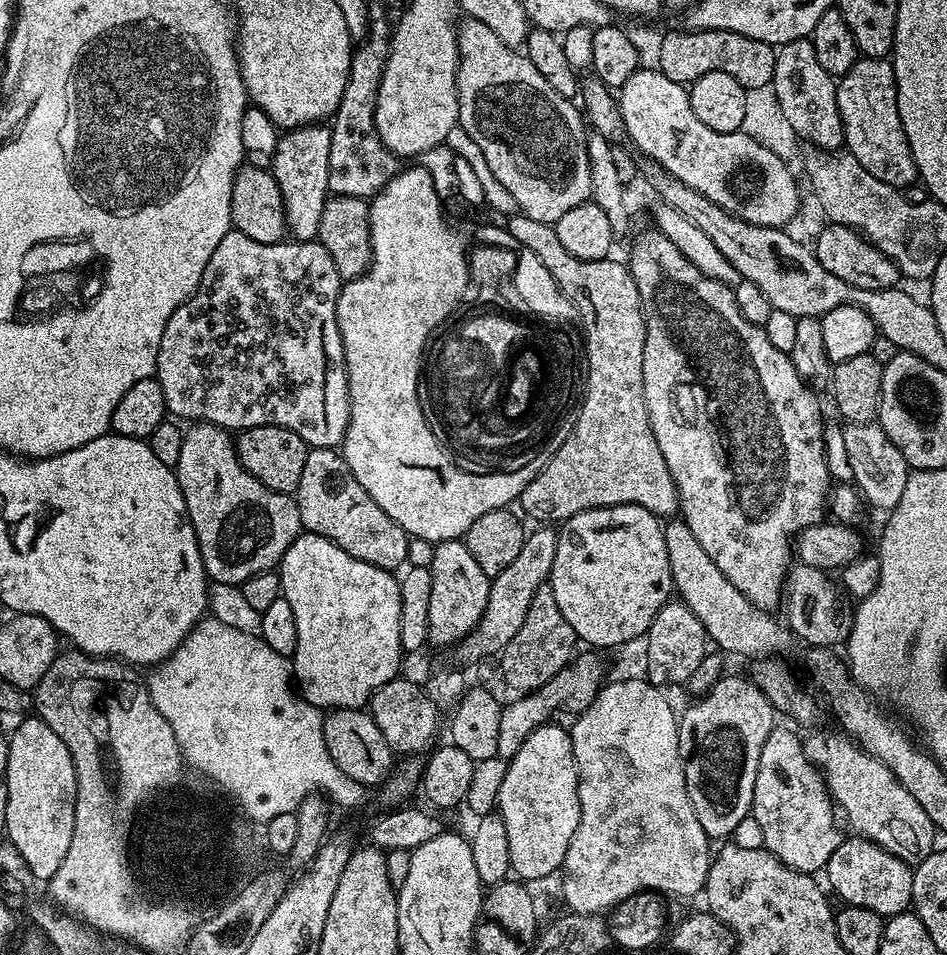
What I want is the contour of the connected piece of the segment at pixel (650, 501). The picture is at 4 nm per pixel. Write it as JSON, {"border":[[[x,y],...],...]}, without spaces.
{"border":[[[523,214],[509,215],[507,220],[506,231],[512,235],[513,241],[521,249],[533,253],[550,270],[566,298],[572,299],[574,306],[578,308],[579,323],[584,324],[582,343],[586,353],[584,398],[579,401],[578,411],[555,454],[532,479],[530,486],[522,490],[518,501],[519,511],[525,517],[528,515],[532,520],[540,520],[536,522],[563,522],[582,510],[637,504],[658,517],[675,517],[680,507],[680,495],[676,493],[674,478],[666,466],[666,458],[662,458],[658,442],[654,442],[654,430],[650,426],[646,398],[642,390],[642,350],[646,350],[646,322],[644,311],[640,308],[638,286],[634,286],[631,270],[627,263],[620,261],[619,264],[616,258],[574,258],[574,254],[570,254],[570,250],[565,250],[562,242],[558,242],[555,227],[551,224],[534,222],[534,218]]]}

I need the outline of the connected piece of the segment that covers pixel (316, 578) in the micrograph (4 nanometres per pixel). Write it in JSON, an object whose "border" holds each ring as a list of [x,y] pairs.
{"border":[[[304,532],[288,547],[278,571],[281,593],[294,609],[294,622],[298,625],[298,646],[290,663],[299,695],[321,710],[364,708],[386,682],[401,675],[399,579],[389,569],[362,562],[313,532]]]}

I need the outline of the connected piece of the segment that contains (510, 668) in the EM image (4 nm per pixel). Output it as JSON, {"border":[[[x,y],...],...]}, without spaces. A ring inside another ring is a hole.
{"border":[[[545,582],[534,594],[534,602],[530,602],[530,610],[526,610],[526,618],[518,629],[518,634],[510,638],[503,652],[498,656],[500,672],[504,680],[516,694],[533,693],[541,689],[558,670],[562,670],[577,651],[578,641],[570,622],[562,618],[562,610],[558,610],[558,602],[554,602],[551,583]]]}

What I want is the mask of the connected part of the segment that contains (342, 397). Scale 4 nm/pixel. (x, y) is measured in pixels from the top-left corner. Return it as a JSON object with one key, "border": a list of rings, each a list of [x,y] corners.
{"border":[[[229,230],[226,238],[218,242],[218,250],[210,254],[210,262],[206,262],[206,270],[202,270],[202,282],[198,282],[196,292],[189,300],[182,302],[182,306],[178,306],[174,314],[170,314],[170,322],[166,322],[166,330],[162,330],[162,346],[158,346],[154,379],[162,386],[165,409],[173,417],[181,416],[176,417],[181,421],[216,424],[229,430],[258,426],[289,428],[294,430],[294,434],[298,434],[298,438],[302,438],[309,448],[339,449],[343,445],[350,422],[348,371],[344,368],[342,334],[336,321],[336,303],[341,287],[342,281],[338,274],[338,266],[334,266],[334,258],[330,258],[330,254],[326,254],[326,250],[316,240],[267,244],[254,242],[254,238],[246,238],[246,234]]]}

